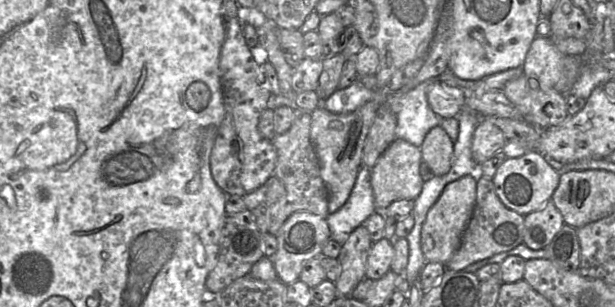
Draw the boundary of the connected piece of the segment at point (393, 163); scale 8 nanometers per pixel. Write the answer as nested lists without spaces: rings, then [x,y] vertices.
[[[396,139],[379,157],[371,169],[371,186],[373,190],[376,211],[384,211],[397,200],[415,200],[421,193],[424,181],[420,175],[422,153],[420,148],[403,139]]]

